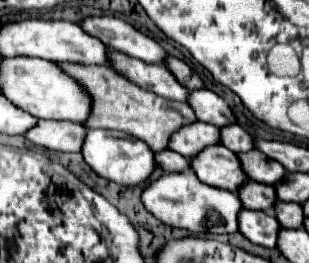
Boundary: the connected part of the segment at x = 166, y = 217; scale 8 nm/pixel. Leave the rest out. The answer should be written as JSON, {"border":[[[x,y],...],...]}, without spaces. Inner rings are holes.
{"border":[[[193,170],[179,172],[179,174],[177,172],[163,174],[159,180],[149,184],[149,188],[143,192],[143,204],[163,224],[183,228],[195,236],[205,236],[207,232],[213,232],[213,234],[237,232],[237,216],[243,208],[235,192],[227,192],[227,190],[203,184],[201,180],[197,180]]]}

